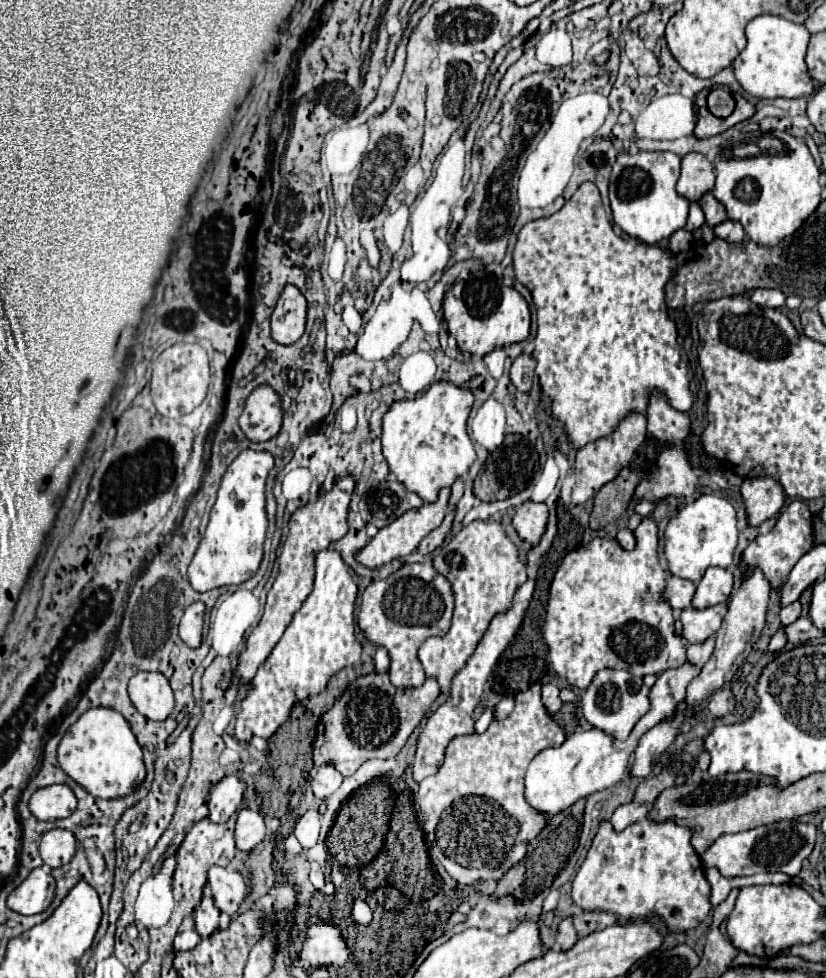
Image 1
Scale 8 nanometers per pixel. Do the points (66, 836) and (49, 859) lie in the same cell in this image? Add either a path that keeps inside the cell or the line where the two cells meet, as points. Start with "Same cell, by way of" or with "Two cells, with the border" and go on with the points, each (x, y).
Same cell, by way of (61, 848)

